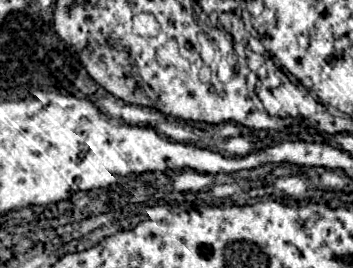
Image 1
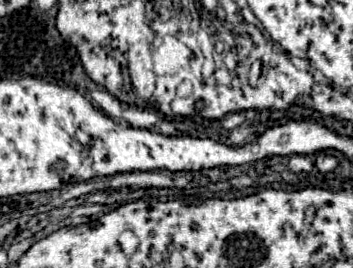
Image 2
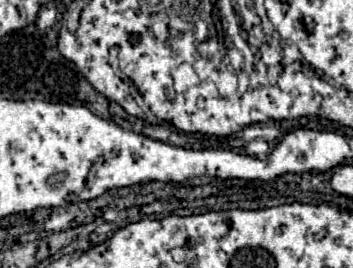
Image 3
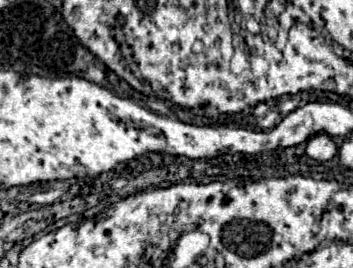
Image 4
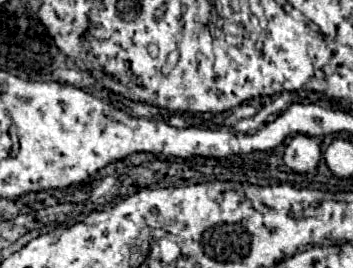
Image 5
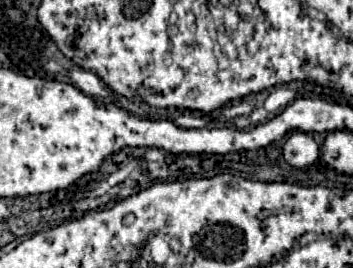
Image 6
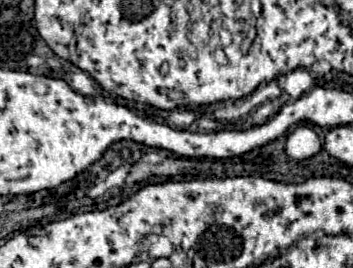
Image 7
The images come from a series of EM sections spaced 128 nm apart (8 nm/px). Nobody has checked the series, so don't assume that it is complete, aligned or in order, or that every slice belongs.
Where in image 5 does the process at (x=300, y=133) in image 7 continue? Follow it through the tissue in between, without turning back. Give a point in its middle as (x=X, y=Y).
(x=303, y=154)

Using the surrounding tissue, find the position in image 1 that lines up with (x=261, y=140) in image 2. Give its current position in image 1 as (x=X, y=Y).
(x=264, y=149)

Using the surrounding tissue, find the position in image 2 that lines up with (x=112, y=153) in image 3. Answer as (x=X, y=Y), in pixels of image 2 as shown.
(x=101, y=138)

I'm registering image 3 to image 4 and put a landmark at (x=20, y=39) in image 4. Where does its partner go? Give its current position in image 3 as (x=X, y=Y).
(x=14, y=66)

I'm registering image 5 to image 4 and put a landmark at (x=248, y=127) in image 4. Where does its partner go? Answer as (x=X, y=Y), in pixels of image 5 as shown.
(x=229, y=131)

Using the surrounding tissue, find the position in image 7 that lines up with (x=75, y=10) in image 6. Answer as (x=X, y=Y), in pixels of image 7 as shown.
(x=69, y=16)

